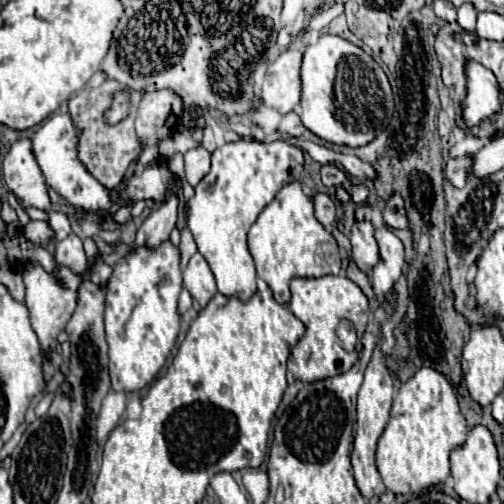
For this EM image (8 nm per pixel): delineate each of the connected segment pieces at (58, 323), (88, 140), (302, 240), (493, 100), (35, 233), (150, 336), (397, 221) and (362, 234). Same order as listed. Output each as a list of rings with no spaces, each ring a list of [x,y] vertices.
[[[34,266],[32,270],[26,270],[24,272],[24,286],[26,286],[24,304],[26,304],[28,312],[30,312],[32,330],[36,332],[38,342],[40,342],[44,354],[48,354],[50,350],[54,350],[58,346],[56,336],[66,328],[66,322],[70,320],[70,316],[72,316],[72,312],[76,308],[76,292],[78,292],[78,286],[82,284],[84,278],[88,278],[88,272],[82,274],[82,276],[76,276],[68,268],[60,266],[58,278],[64,280],[64,286],[60,286],[54,276],[50,276],[48,272],[44,272],[42,266]]]
[[[106,80],[102,86],[98,88],[92,88],[92,90],[82,90],[76,98],[72,98],[68,102],[70,106],[70,114],[74,118],[74,124],[82,130],[80,134],[80,142],[78,142],[78,158],[86,164],[86,168],[90,170],[90,174],[100,182],[104,184],[106,188],[116,188],[122,178],[124,178],[124,172],[126,168],[130,166],[130,162],[134,162],[140,152],[142,152],[142,144],[136,136],[136,130],[134,130],[134,118],[136,118],[136,108],[138,108],[138,102],[142,98],[140,92],[136,90],[128,90],[128,98],[130,98],[130,112],[128,116],[120,122],[120,124],[114,124],[110,126],[104,118],[106,110],[110,108],[110,102],[112,102],[112,96],[118,92],[118,90],[126,90],[120,82],[116,80]]]
[[[300,182],[286,184],[276,198],[262,210],[248,232],[248,248],[256,262],[258,276],[270,286],[278,304],[290,302],[292,278],[320,278],[326,274],[340,274],[338,244],[330,232],[314,216],[310,196],[302,192]]]
[[[468,62],[468,94],[464,118],[468,126],[476,126],[500,110],[500,86],[496,76],[482,64]]]
[[[30,220],[30,222],[26,224],[26,228],[24,228],[24,236],[26,236],[32,244],[46,248],[46,246],[52,242],[54,230],[50,228],[48,222],[34,222],[34,220]]]
[[[164,242],[158,248],[136,248],[130,256],[114,266],[106,288],[106,342],[108,366],[114,392],[136,392],[146,388],[170,356],[178,328],[178,294],[182,290],[180,252],[174,244]]]
[[[392,194],[386,202],[386,224],[390,228],[408,228],[408,218],[400,194]]]
[[[356,222],[350,232],[352,242],[352,260],[364,274],[372,274],[372,268],[378,264],[378,244],[374,240],[374,226],[370,222]]]

